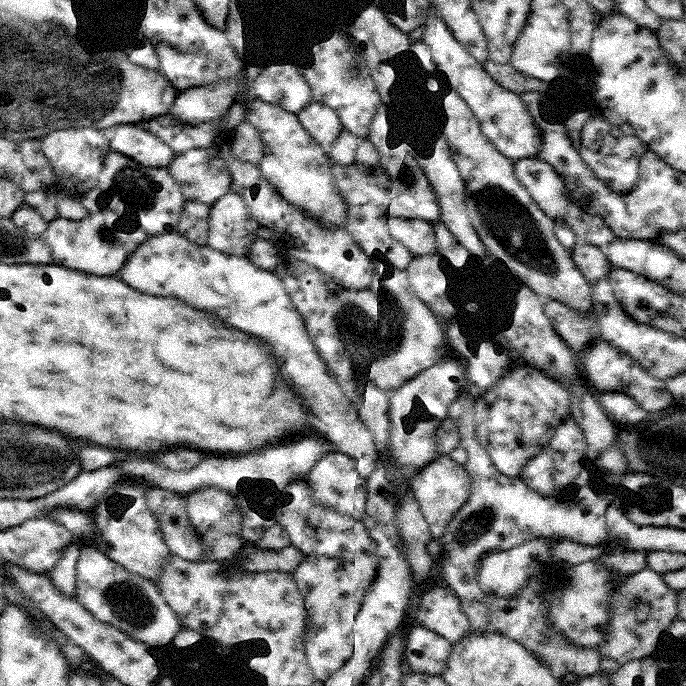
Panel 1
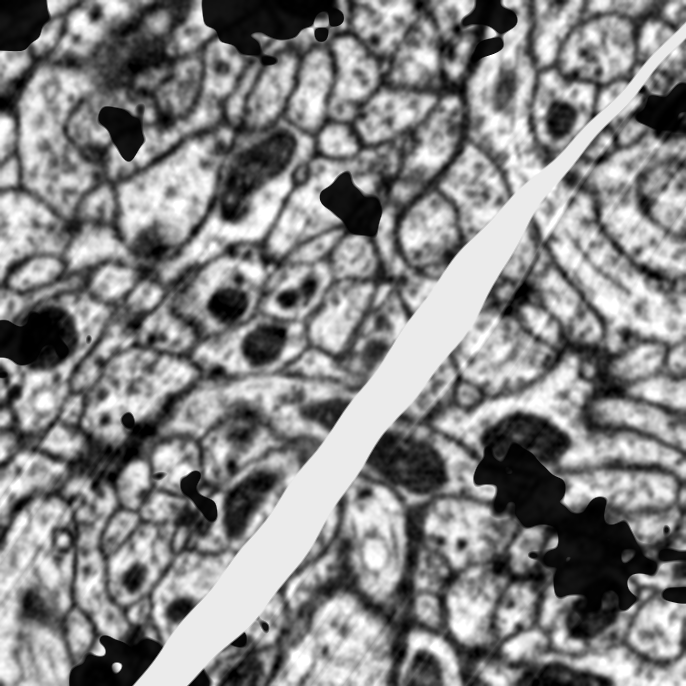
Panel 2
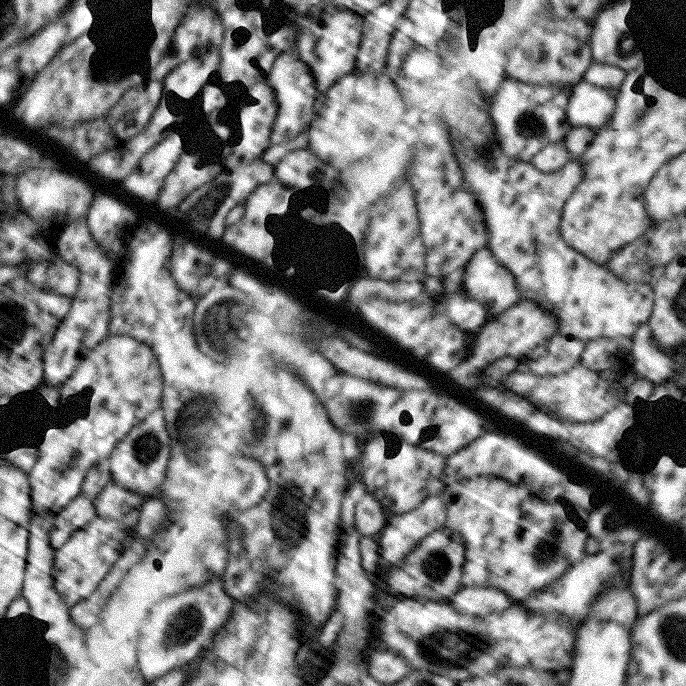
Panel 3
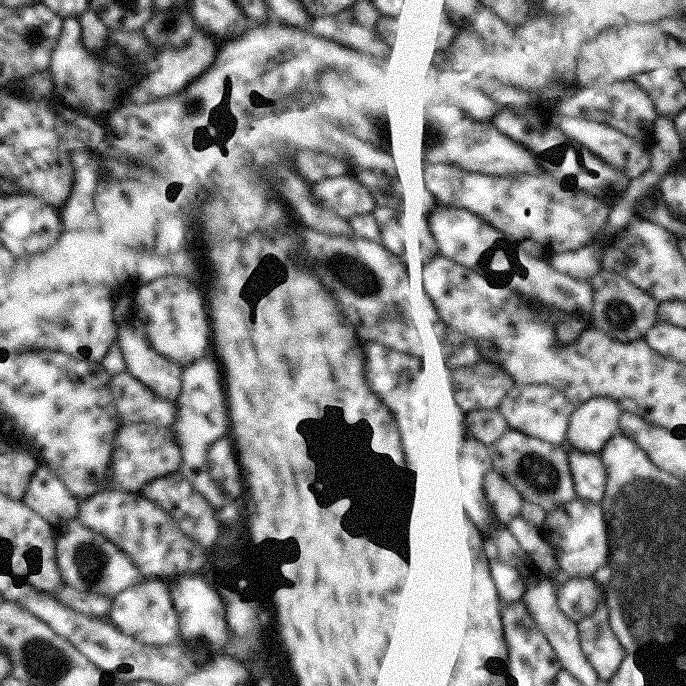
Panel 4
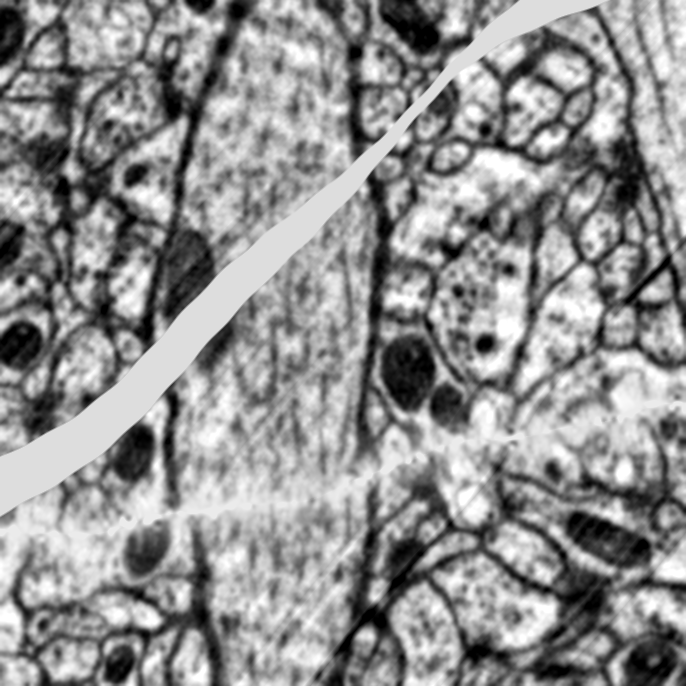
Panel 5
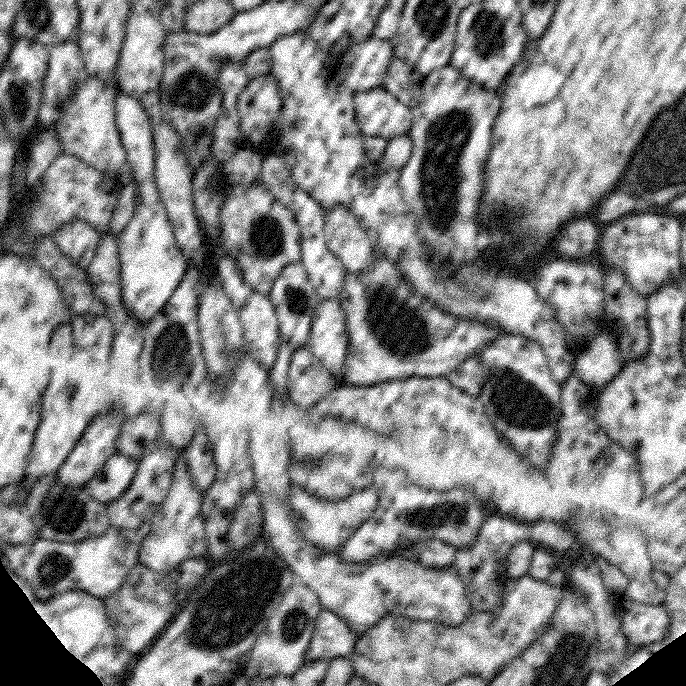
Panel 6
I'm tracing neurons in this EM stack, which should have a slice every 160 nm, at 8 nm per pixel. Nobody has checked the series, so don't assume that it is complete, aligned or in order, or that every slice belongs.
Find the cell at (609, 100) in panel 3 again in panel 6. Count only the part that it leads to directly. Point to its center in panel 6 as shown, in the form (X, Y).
(308, 680)

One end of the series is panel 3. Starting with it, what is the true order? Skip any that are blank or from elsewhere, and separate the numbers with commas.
3, 2, 6, 1, 4, 5

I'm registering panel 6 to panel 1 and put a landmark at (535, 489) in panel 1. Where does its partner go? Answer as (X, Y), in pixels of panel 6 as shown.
(365, 539)

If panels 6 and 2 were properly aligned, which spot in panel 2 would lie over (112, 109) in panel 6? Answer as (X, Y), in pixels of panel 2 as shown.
(15, 271)

